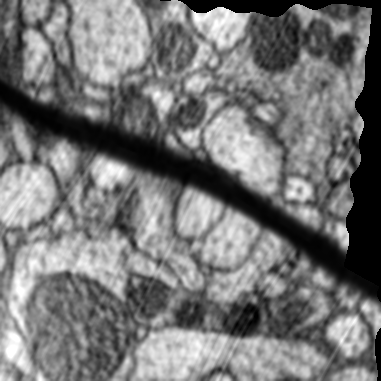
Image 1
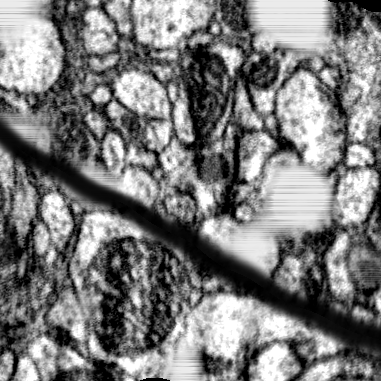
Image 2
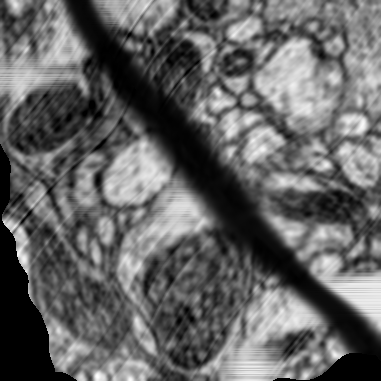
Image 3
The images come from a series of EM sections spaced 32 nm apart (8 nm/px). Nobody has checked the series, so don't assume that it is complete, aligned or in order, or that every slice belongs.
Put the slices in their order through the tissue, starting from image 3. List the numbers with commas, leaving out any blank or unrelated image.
3, 1, 2

